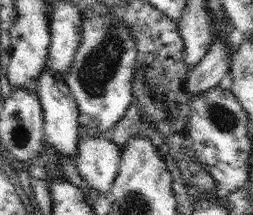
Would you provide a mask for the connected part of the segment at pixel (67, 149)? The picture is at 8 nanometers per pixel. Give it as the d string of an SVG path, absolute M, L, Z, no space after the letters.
M45 66L35 85L37 85L36 94L39 96L45 118L44 142L47 142L55 150L55 153L63 156L63 158L65 156L73 158L73 156L76 156L79 140L81 140L79 108L74 96L71 94L71 90L69 90L69 86L67 86L67 82L65 82L65 78L55 76Z

